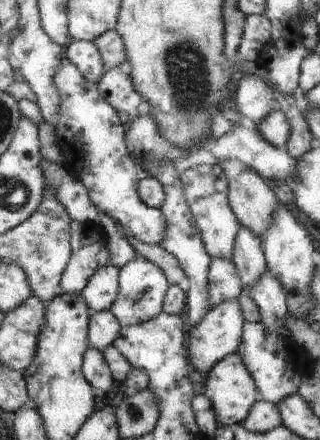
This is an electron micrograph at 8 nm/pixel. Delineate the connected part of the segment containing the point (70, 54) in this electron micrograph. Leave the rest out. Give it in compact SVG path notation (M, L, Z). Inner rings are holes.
M71 40L63 49L63 55L78 69L84 80L97 84L103 73L103 66L100 53L93 42Z

